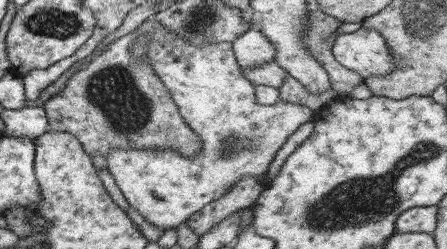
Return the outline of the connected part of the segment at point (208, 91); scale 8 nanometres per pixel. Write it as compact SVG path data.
M154 21L154 28L150 38L142 34L136 36L130 44L130 57L144 59L148 57L148 65L152 67L154 75L162 81L162 85L171 93L172 101L176 103L183 123L202 141L200 150L193 158L180 156L178 152L162 148L130 148L122 150L112 148L106 154L107 170L114 179L118 189L127 201L142 214L146 222L158 228L173 228L184 222L192 213L200 211L202 207L222 197L236 185L242 177L256 178L268 169L274 154L300 125L313 122L313 111L308 107L290 102L276 102L272 105L258 104L254 98L253 85L241 74L236 63L231 42L210 42L210 44L192 45L186 40L168 32L164 26Z

